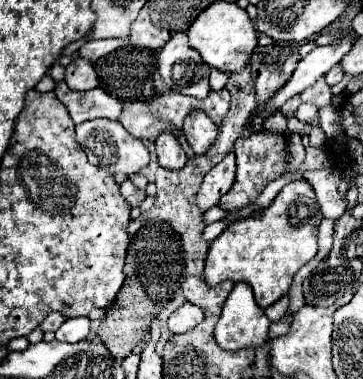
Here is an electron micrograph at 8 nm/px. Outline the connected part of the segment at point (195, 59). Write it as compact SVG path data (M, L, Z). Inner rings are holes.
M178 32L176 36L172 36L172 40L168 40L168 44L164 44L164 48L162 48L160 54L158 54L158 62L156 62L156 68L158 68L164 84L168 86L168 90L178 90L178 92L180 92L180 86L178 86L176 80L172 78L172 68L174 68L174 64L186 64L186 66L188 66L190 70L194 70L194 74L196 74L196 84L188 84L188 86L192 86L192 88L190 88L190 92L184 92L184 94L194 96L194 98L200 98L200 100L202 100L204 96L208 96L208 92L210 92L210 84L208 84L210 66L206 66L204 60L202 60L202 56L200 56L194 48L188 46L186 34L180 34L180 32ZM202 78L206 80L206 92L200 90L200 88L202 88L202 86L200 86Z

